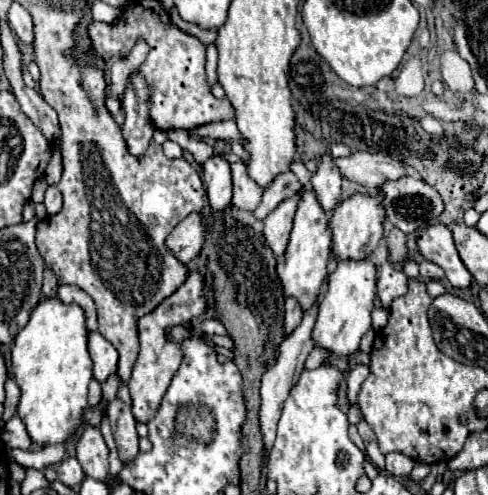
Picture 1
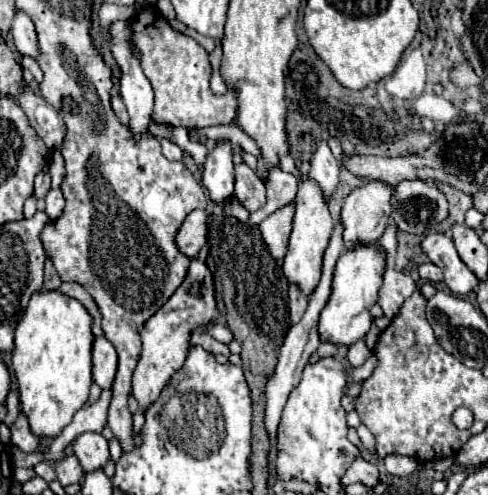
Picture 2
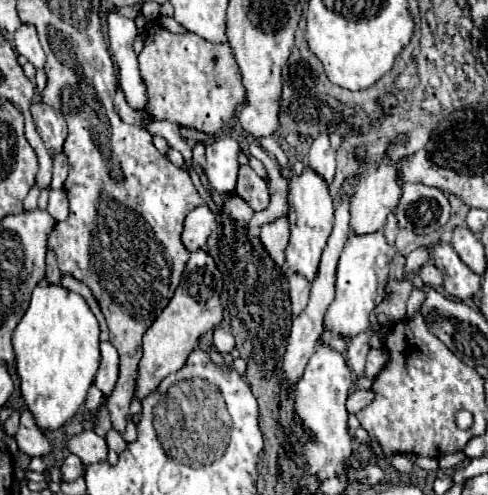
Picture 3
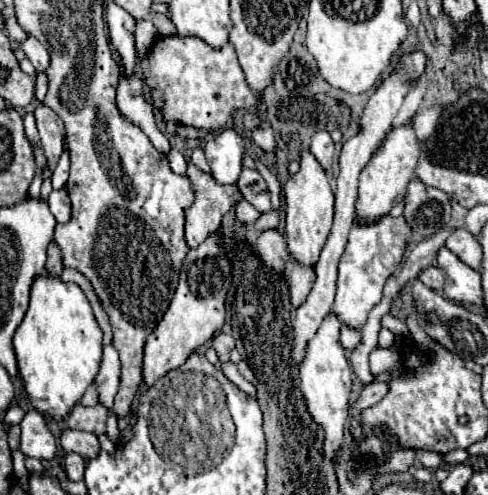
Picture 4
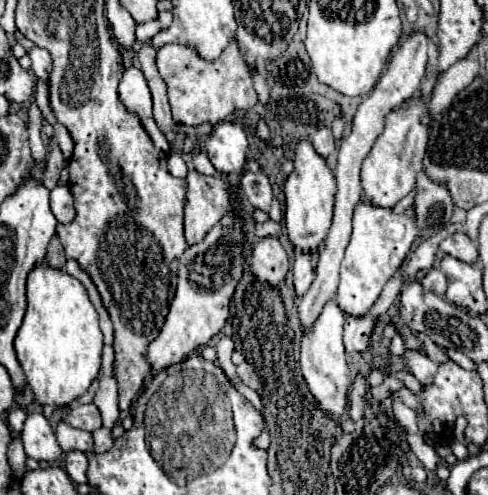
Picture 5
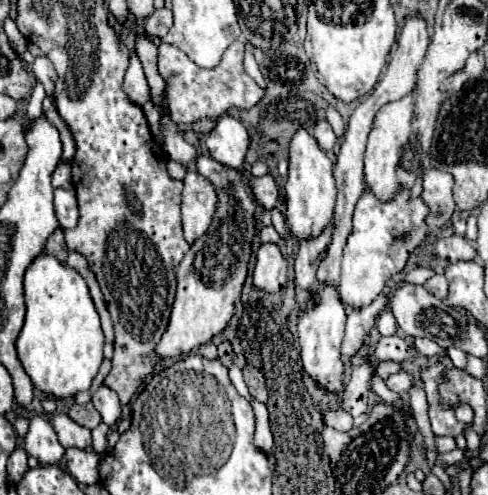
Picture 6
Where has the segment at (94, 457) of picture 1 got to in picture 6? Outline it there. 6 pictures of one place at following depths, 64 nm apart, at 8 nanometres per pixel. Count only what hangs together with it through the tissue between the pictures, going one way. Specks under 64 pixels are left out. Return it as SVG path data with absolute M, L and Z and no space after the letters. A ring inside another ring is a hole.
M54 414L52 416L52 426L58 434L58 440L64 448L88 448L92 444L90 430L74 422L68 414Z

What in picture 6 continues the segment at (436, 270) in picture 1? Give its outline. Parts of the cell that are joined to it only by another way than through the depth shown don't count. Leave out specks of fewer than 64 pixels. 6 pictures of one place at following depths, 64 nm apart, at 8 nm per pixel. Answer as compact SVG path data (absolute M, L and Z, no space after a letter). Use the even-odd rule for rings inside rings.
M436 274L436 276L432 276L426 284L424 284L424 288L428 288L436 298L440 298L440 300L446 300L448 298L448 282L446 282L446 278L442 276L442 274Z

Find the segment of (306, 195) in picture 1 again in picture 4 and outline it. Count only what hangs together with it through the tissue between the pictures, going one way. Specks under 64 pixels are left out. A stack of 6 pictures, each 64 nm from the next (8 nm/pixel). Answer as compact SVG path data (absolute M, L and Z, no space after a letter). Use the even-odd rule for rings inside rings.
M302 150L300 154L300 170L288 178L284 184L286 196L286 242L288 252L294 260L314 266L318 262L320 250L328 238L332 228L332 212L334 212L334 190L330 186L330 178L320 162L312 156L310 150Z

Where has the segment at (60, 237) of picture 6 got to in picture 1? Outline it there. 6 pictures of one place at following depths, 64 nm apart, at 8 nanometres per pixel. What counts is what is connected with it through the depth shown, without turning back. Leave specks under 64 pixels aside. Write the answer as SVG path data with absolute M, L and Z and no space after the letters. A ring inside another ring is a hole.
M46 266L46 270L44 270L44 286L42 286L42 296L44 298L48 298L48 296L56 296L56 292L58 292L58 278L56 278L56 274Z

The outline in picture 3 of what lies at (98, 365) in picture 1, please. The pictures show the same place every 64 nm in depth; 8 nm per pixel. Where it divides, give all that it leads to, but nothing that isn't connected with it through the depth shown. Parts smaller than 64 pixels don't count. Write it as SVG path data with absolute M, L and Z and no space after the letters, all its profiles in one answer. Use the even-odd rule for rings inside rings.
M102 342L100 352L102 352L102 362L100 362L98 374L94 378L94 384L108 398L118 382L118 352L110 342Z

